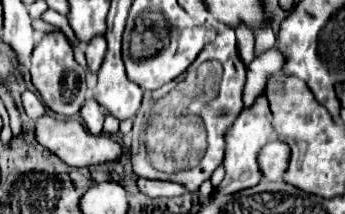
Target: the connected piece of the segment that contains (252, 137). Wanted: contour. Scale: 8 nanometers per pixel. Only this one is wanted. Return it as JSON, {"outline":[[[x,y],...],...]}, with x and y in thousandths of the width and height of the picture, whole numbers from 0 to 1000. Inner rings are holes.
{"outline":[[[757,439],[733,495],[722,505],[704,505],[699,533],[687,542],[687,561],[664,589],[664,617],[652,617],[652,832],[635,869],[635,897],[646,907],[670,907],[670,897],[693,897],[704,879],[722,879],[722,869],[739,869],[762,841],[757,822],[757,785],[745,766],[745,729],[757,710],[757,692],[797,654],[803,636],[791,636],[791,570],[780,561],[780,477],[768,467],[768,439]]]}

